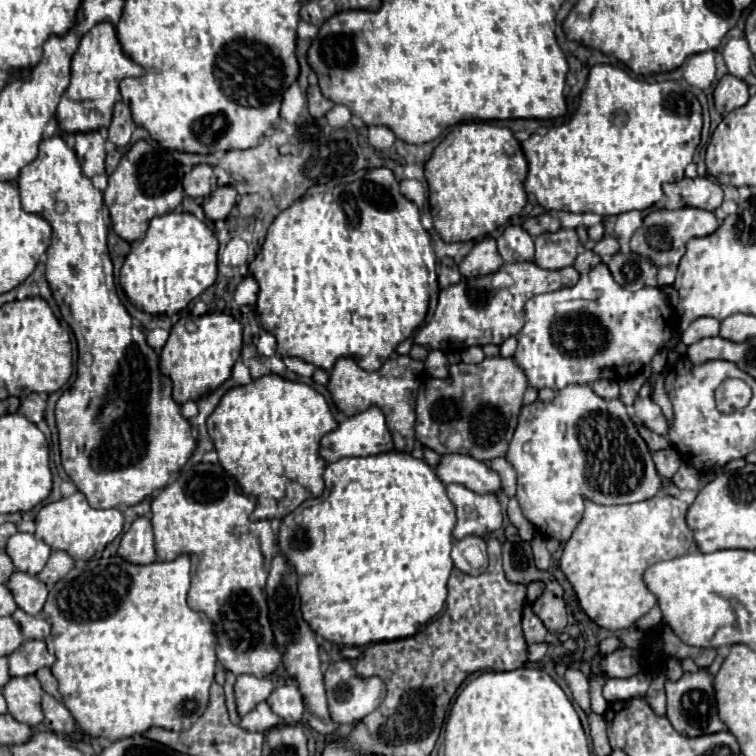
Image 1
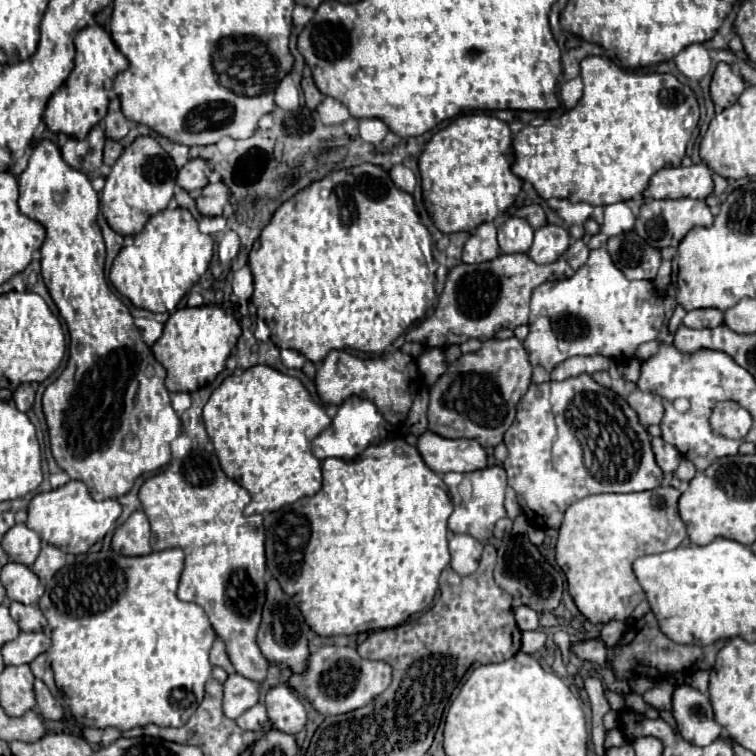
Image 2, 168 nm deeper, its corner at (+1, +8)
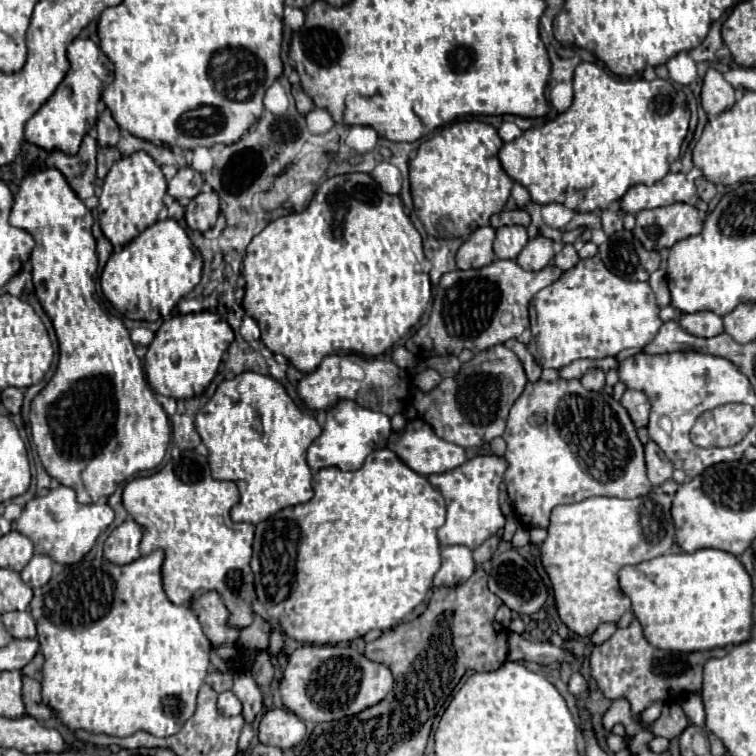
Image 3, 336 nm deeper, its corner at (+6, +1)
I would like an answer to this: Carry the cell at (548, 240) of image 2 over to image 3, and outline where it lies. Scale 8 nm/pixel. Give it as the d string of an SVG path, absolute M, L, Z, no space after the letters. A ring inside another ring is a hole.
M534 237L526 243L522 253L516 257L516 263L526 271L540 271L554 259L552 241L546 237Z

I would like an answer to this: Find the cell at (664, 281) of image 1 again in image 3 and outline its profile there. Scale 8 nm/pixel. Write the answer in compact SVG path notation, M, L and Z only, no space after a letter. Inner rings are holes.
M659 269L650 275L648 282L649 285L652 285L652 289L654 289L658 306L666 307L670 305L671 296L666 273Z

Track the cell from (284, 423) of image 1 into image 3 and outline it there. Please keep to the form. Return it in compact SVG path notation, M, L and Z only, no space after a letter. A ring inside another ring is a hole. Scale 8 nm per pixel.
M240 373L218 385L214 397L198 411L196 431L202 443L208 447L208 463L214 479L228 479L238 485L240 503L230 509L230 517L258 525L276 511L292 505L300 505L312 499L312 471L306 463L306 449L320 435L320 425L314 417L300 411L288 397L286 389L272 377L260 373Z

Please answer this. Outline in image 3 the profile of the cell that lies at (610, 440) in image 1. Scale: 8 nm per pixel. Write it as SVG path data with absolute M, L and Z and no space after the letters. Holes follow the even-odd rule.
M560 379L560 381L554 381L554 383L548 383L548 381L536 381L536 383L528 383L524 393L518 397L518 401L512 405L510 409L510 417L508 417L508 423L506 423L506 431L504 431L504 441L508 445L506 449L506 461L508 461L508 471L504 473L504 481L506 481L506 487L508 487L508 495L514 503L514 511L518 521L526 527L542 527L546 529L548 527L548 519L550 519L550 511L556 507L556 505L566 505L566 503L578 503L578 501L584 501L588 497L596 497L596 495L610 495L610 497L642 497L642 495L648 495L650 491L650 483L648 483L648 475L646 475L646 465L644 465L644 447L642 443L638 441L636 437L636 427L628 415L628 411L612 399L612 395L600 391L600 393L594 393L594 391L588 391L582 387L582 383L578 379Z

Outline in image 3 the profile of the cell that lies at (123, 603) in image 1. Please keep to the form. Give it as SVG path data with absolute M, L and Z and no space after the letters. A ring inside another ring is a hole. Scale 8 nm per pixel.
M156 549L150 555L140 557L128 565L114 565L114 563L108 563L106 559L102 559L102 561L84 559L80 563L66 565L32 599L30 613L36 619L38 635L42 635L40 649L46 657L44 667L42 667L42 703L48 705L54 711L54 715L68 729L84 729L88 733L96 733L96 735L104 733L104 735L112 735L112 737L128 737L136 731L146 731L146 733L152 733L156 737L168 737L168 735L174 735L176 731L180 731L180 727L192 717L192 713L196 709L198 689L204 683L204 677L206 677L208 667L210 667L212 645L206 639L206 635L202 633L202 627L200 627L194 611L188 605L174 605L166 597L166 593L162 589L162 575L160 575L162 561L164 561L164 551L160 551L160 549Z

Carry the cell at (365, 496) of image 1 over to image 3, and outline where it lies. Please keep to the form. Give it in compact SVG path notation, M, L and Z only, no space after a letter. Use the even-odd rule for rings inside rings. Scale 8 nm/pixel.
M376 449L372 451L364 465L358 471L340 471L338 467L324 467L312 477L312 487L314 487L314 497L308 503L296 505L296 507L286 507L282 511L268 517L266 521L256 525L256 537L254 537L254 553L252 553L252 573L254 573L254 585L256 585L256 595L260 603L266 607L268 615L278 621L280 631L284 635L302 641L302 643L316 643L316 645L336 645L342 641L354 641L358 637L364 637L372 629L388 631L394 625L398 625L414 607L418 607L428 589L432 587L432 577L440 569L440 543L436 537L438 527L444 525L446 519L446 505L442 495L428 483L428 479L410 467L406 467L390 449Z

